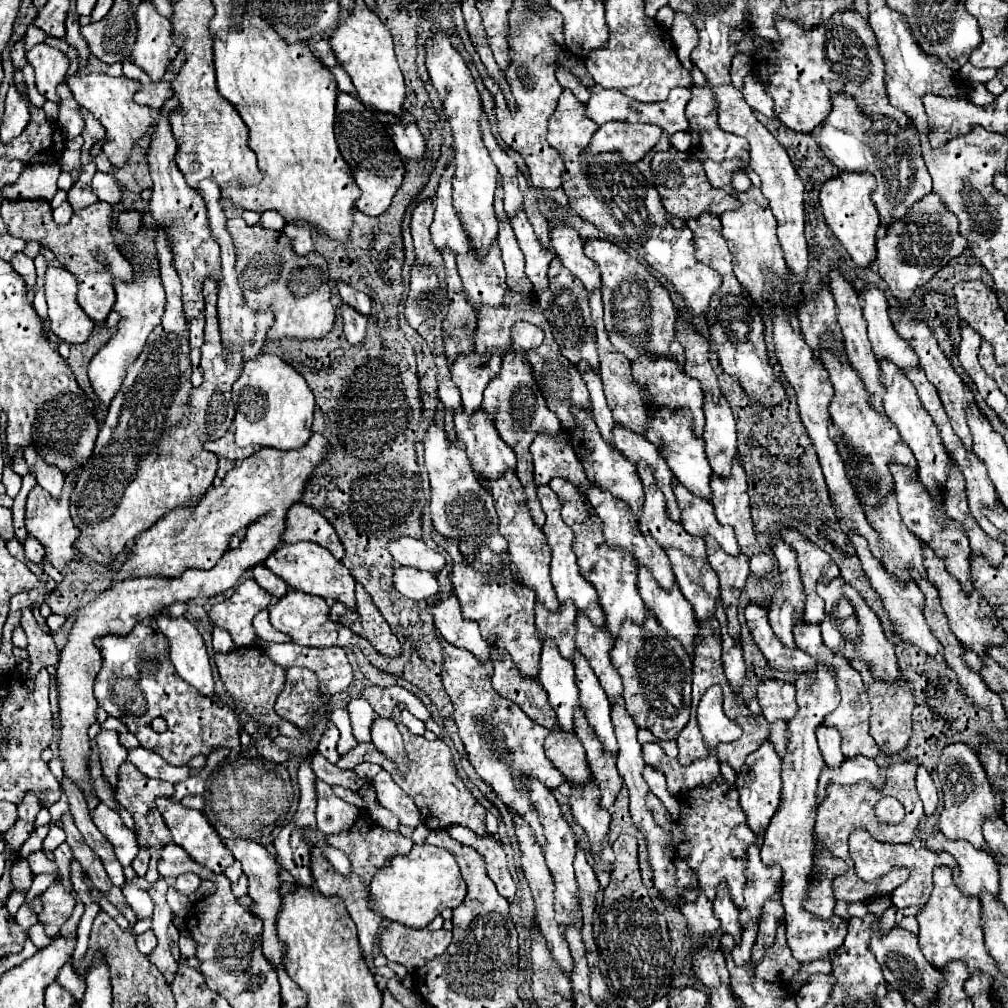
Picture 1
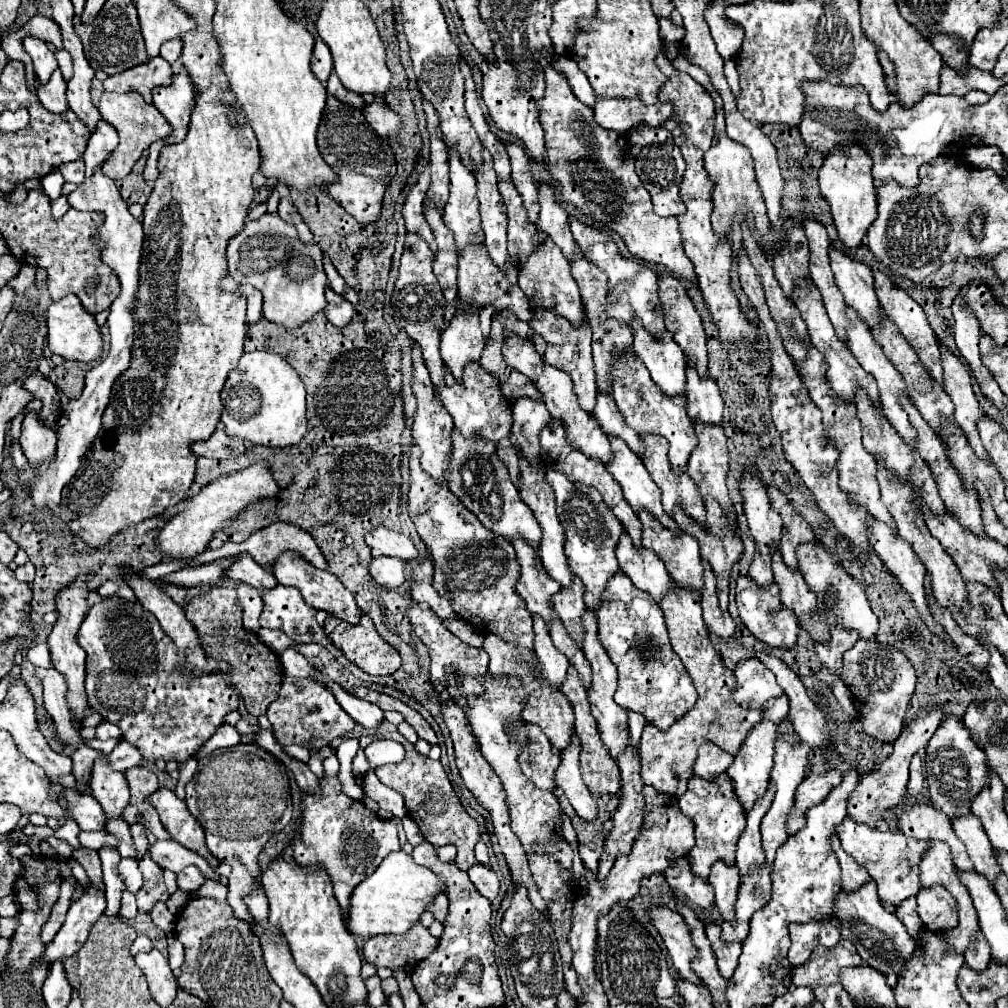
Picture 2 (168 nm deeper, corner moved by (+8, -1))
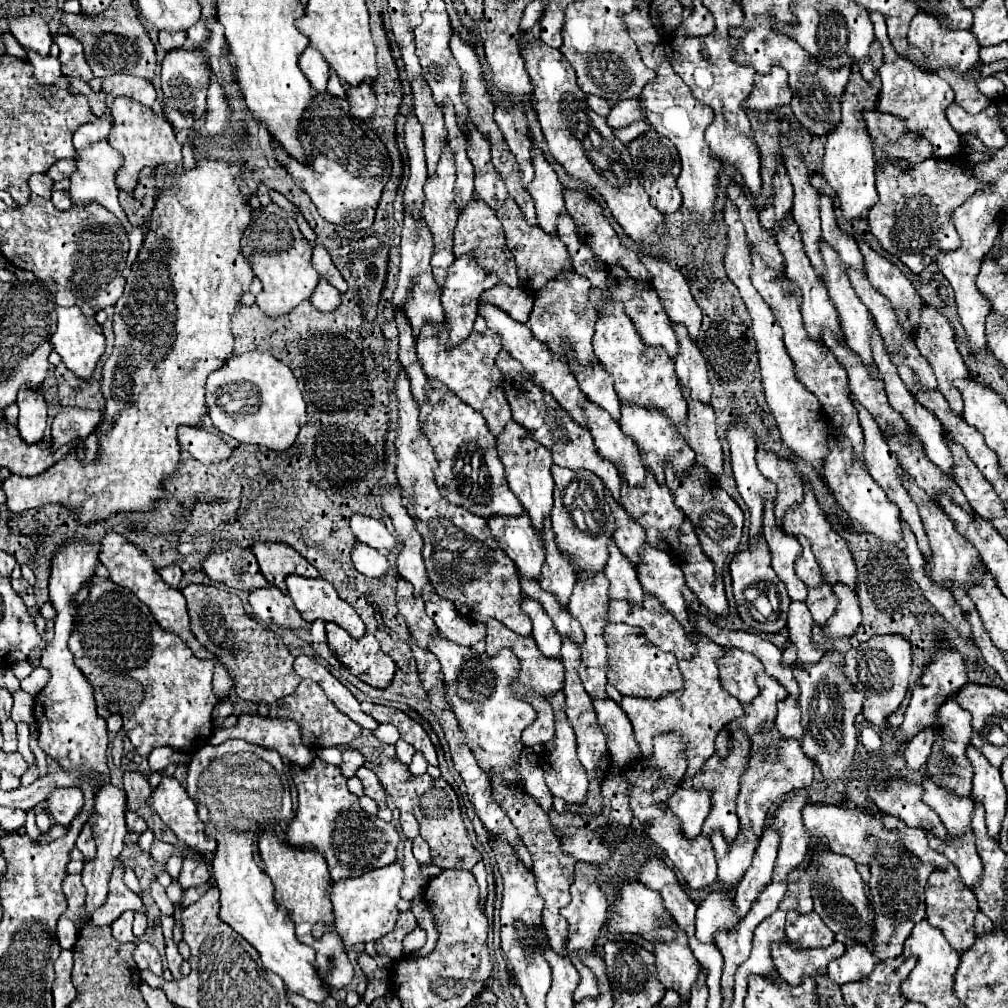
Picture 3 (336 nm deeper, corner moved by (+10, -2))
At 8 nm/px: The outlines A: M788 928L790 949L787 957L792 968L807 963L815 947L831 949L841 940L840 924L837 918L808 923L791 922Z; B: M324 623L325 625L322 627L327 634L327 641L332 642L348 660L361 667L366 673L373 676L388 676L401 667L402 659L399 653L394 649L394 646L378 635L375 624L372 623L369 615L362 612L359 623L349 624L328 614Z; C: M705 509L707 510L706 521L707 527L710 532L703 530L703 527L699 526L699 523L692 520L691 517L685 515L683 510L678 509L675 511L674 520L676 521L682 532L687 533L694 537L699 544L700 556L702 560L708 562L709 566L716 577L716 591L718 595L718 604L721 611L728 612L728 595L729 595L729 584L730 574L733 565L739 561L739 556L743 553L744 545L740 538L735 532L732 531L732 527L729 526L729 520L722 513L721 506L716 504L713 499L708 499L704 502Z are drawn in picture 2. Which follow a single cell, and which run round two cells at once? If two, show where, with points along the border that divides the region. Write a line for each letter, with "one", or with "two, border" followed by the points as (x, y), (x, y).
A: one
B: one
C: one

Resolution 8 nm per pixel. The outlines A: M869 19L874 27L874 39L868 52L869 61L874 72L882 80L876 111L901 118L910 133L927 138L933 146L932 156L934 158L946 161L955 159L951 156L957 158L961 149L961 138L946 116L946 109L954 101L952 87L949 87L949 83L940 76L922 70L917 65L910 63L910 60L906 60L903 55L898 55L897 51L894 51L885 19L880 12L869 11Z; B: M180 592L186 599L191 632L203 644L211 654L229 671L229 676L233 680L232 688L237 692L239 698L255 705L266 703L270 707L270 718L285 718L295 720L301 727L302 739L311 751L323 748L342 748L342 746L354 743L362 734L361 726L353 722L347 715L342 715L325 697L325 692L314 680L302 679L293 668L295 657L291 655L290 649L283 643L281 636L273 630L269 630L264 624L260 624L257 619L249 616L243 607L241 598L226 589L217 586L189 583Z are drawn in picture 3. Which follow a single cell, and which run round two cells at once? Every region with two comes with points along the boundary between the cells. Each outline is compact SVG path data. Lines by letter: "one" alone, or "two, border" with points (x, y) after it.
A: two, border (874, 39), (880, 44), (883, 56), (883, 61), (877, 73)
B: two, border (302, 679), (290, 693), (277, 699), (270, 707)

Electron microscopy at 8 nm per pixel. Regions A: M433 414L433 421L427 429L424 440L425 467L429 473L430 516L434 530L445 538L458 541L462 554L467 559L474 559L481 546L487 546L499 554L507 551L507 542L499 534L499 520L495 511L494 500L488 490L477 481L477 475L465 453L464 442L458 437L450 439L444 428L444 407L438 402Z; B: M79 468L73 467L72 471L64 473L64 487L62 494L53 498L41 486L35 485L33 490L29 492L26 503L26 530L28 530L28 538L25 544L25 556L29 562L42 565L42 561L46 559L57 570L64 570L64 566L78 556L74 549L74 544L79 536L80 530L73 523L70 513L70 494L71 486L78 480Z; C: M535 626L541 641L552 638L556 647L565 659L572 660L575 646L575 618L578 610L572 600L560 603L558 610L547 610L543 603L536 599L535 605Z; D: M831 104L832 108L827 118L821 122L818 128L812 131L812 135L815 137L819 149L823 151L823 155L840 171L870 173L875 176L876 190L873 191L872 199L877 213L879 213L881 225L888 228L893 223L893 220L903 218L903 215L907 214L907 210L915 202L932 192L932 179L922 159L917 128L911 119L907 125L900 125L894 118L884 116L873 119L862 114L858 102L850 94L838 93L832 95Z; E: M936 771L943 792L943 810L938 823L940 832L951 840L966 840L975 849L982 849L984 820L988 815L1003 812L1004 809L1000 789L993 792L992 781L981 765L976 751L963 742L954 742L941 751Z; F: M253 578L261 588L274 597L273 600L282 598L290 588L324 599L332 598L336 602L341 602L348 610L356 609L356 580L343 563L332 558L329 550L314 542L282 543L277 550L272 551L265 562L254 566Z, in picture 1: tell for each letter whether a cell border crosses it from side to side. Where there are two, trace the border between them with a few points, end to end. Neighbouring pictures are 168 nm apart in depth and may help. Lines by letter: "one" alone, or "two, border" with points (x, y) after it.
A: one
B: two, border (30, 535), (43, 546), (45, 551), (44, 558)
C: one
D: one
E: one
F: two, border (262, 564), (268, 567), (289, 587)

